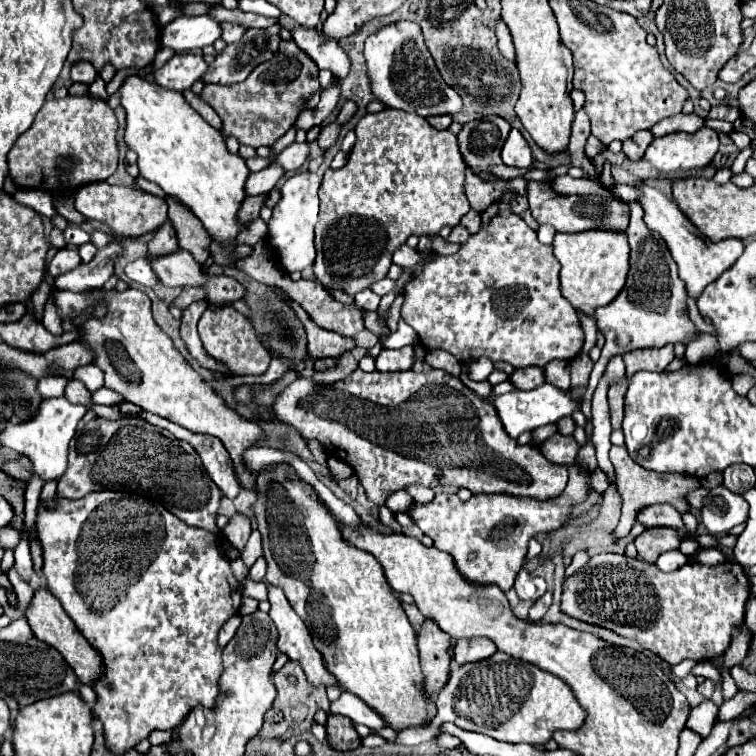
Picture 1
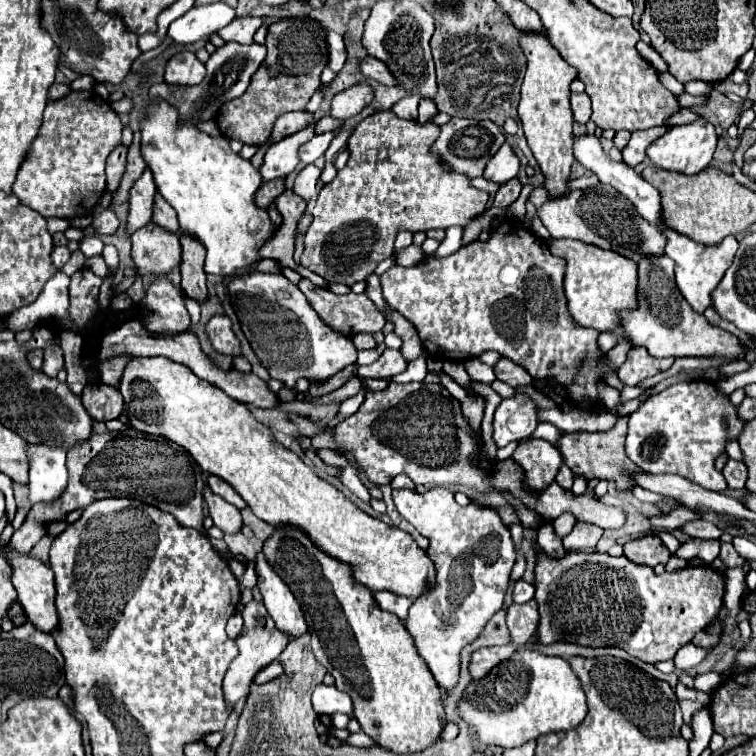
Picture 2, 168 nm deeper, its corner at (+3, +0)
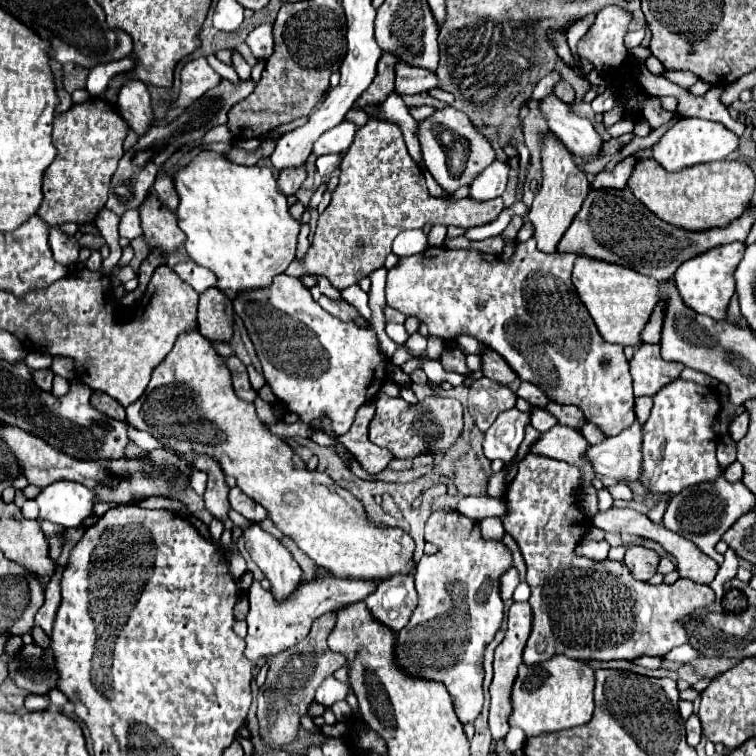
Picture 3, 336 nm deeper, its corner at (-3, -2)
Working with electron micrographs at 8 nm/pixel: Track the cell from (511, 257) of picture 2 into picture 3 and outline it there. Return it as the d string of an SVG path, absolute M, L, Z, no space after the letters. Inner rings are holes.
M533 238L517 244L517 252L509 262L477 250L429 246L421 254L399 258L387 274L385 298L391 308L405 316L417 316L427 324L431 336L453 340L459 334L469 334L477 338L481 344L501 354L521 380L543 390L551 402L577 406L587 422L595 424L605 436L615 436L635 422L635 396L629 362L623 354L623 346L609 344L601 338L585 304L581 304L577 290L571 284L575 258L575 254L545 254L537 250Z

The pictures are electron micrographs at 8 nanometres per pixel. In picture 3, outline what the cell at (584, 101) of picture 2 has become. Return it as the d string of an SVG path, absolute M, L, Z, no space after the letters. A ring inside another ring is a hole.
M559 80L557 84L555 84L555 90L553 90L553 94L557 96L557 98L561 98L563 102L573 102L573 98L575 98L575 92L573 92L573 88L565 82L565 80Z

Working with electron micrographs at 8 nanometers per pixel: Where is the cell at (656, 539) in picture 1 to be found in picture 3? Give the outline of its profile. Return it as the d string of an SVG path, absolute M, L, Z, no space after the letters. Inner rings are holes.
M629 546L627 554L623 558L623 564L629 568L633 578L647 582L657 570L659 556L653 550L647 550L643 546Z

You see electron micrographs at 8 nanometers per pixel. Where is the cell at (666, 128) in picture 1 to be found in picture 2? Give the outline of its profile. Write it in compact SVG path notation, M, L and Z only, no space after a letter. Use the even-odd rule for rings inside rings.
M655 126L655 128L647 128L647 130L635 130L629 144L623 148L623 162L631 168L635 168L639 162L643 162L645 158L645 150L647 146L661 138L671 126Z

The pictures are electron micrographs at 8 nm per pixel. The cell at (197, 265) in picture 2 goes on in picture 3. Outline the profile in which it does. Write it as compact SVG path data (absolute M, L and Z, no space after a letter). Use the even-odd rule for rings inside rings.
M209 288L199 298L199 332L211 342L229 344L233 338L233 304L227 294Z

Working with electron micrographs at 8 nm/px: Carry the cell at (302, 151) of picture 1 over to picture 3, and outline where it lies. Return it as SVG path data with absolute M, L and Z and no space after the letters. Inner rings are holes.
M343 120L341 124L337 124L333 130L327 130L313 146L315 156L323 156L323 154L345 154L349 150L349 146L353 144L357 126L349 120Z

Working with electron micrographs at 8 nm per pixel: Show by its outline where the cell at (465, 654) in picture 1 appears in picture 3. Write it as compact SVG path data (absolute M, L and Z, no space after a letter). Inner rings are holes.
M513 602L509 612L507 612L507 630L505 630L505 638L503 642L497 646L495 650L495 660L493 660L493 682L489 686L491 692L491 708L489 708L489 728L493 734L493 742L503 742L507 732L509 732L509 710L511 710L511 702L509 702L509 690L513 688L515 676L517 676L517 668L523 662L523 648L527 644L529 632L531 632L531 606L529 602Z

